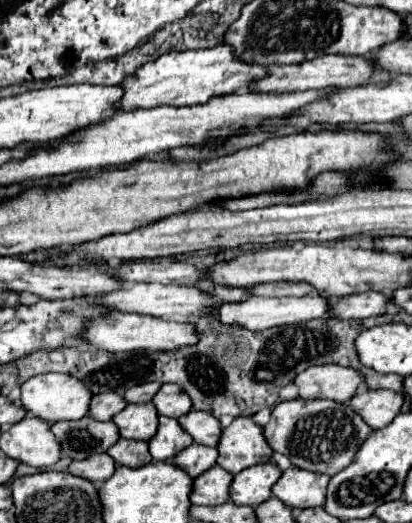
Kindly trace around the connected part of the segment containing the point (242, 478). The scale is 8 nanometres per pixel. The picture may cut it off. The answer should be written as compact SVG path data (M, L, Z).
M276 463L248 467L234 475L234 481L230 485L230 497L236 505L258 507L262 501L268 501L272 497L274 481L278 481L280 475L282 471Z

